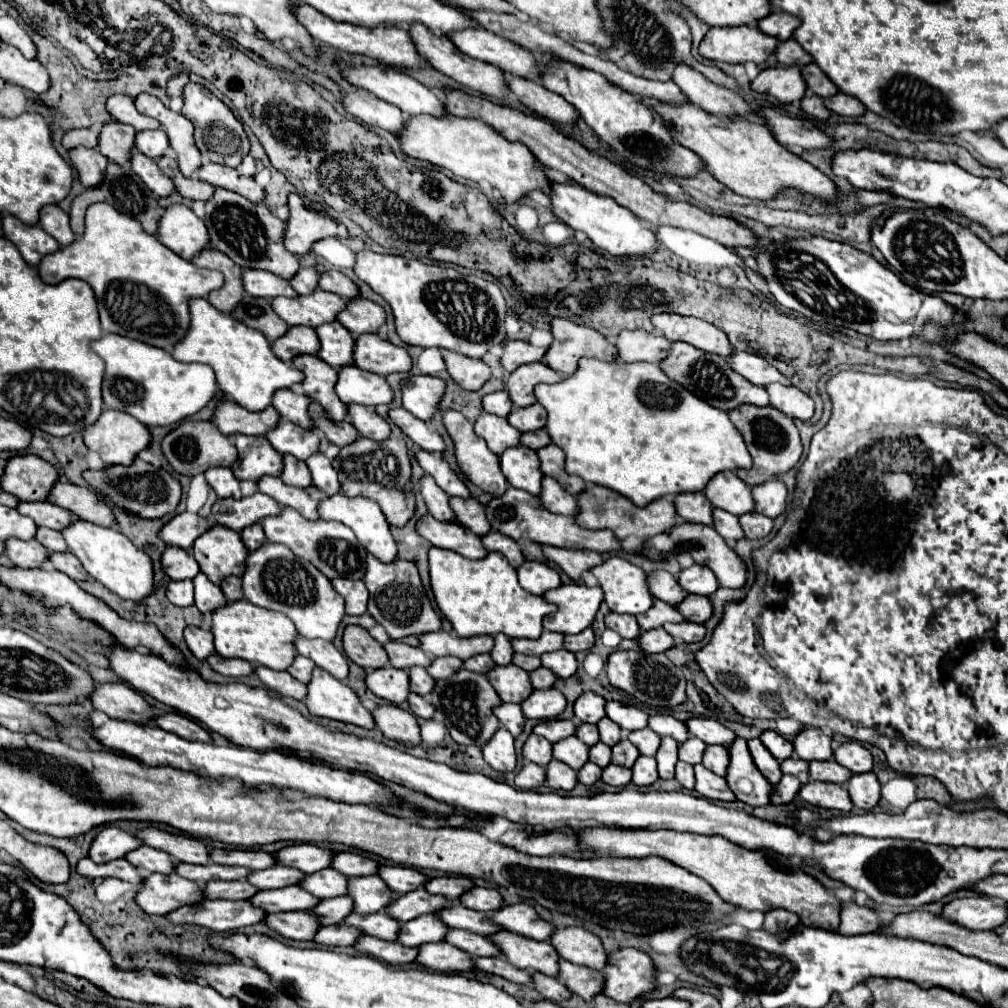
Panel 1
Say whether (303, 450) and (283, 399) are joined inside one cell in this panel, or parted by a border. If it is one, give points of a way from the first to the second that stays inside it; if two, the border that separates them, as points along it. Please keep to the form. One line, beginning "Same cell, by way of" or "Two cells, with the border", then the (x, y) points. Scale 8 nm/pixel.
Two cells, with the border (281, 420), (290, 421), (291, 423), (298, 425), (300, 428), (309, 431), (315, 429)

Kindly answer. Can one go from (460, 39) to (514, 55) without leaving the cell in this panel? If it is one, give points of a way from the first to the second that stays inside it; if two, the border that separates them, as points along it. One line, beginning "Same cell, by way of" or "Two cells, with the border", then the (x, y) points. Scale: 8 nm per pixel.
Same cell, by way of (477, 51)

